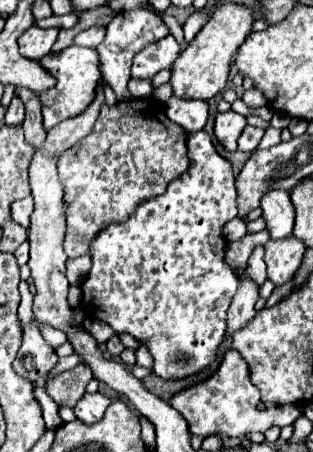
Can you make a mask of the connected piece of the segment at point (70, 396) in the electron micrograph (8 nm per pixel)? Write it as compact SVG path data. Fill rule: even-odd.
M80 363L70 371L62 371L44 383L46 393L60 405L60 407L74 407L82 395L86 393L86 385L92 379L92 371L88 365Z

